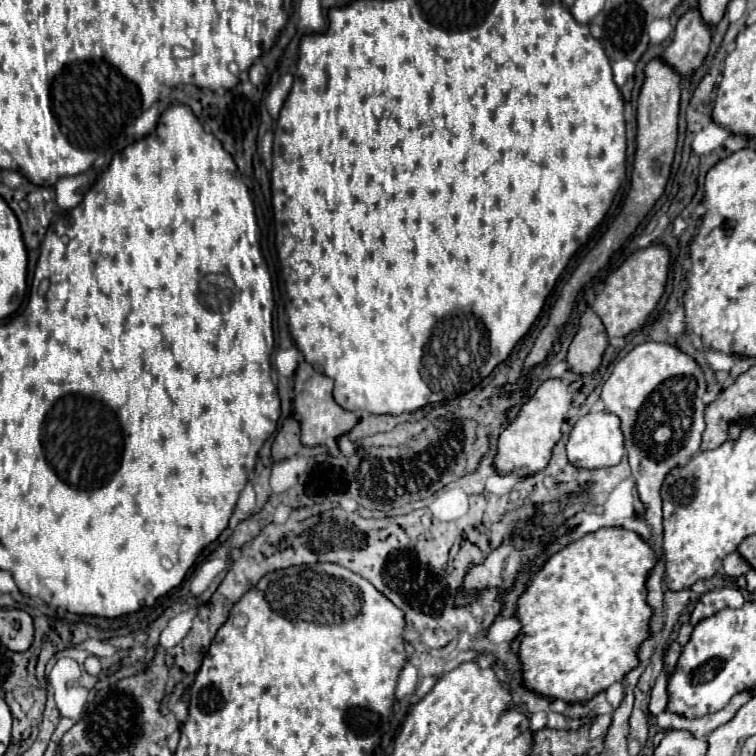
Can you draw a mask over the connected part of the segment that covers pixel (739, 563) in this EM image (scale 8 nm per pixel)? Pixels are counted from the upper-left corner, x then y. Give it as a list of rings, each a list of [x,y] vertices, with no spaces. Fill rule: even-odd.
[[[737,552],[729,554],[725,560],[723,560],[723,568],[725,568],[725,574],[736,579],[741,575],[746,575],[751,569],[746,560]]]

